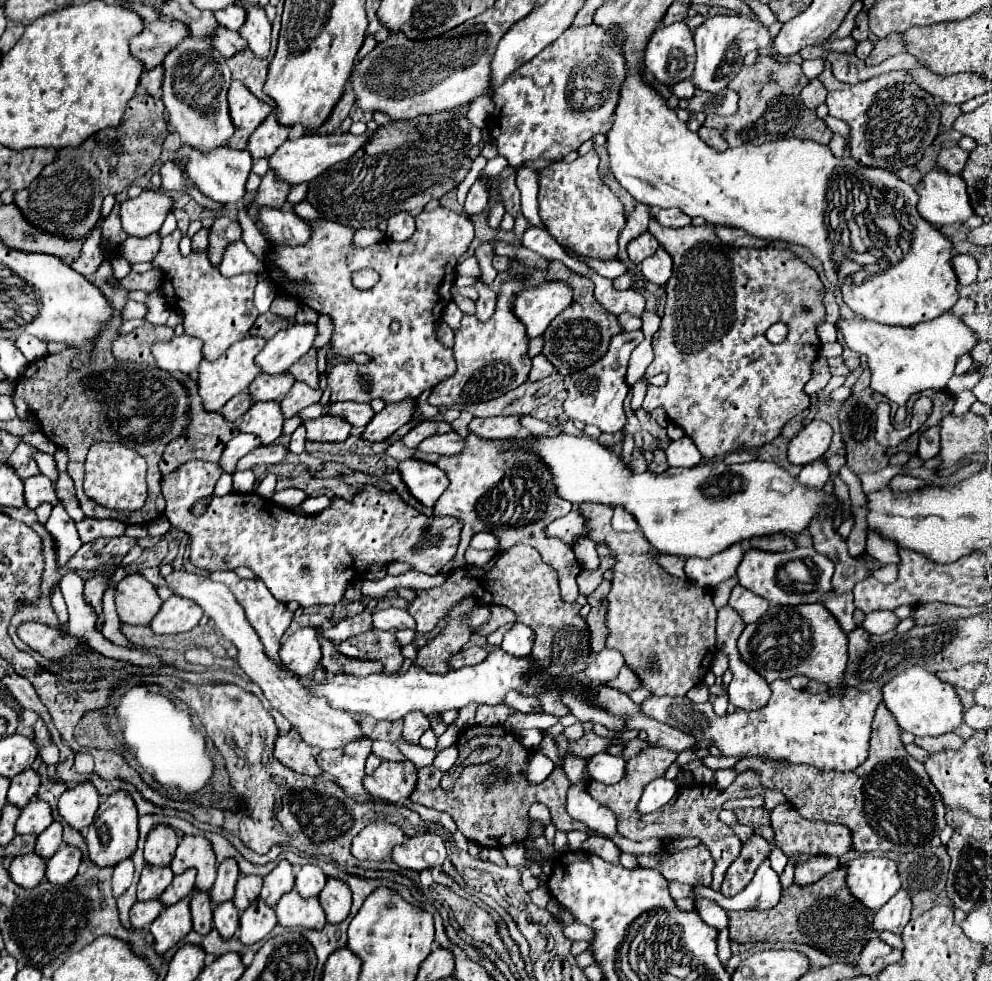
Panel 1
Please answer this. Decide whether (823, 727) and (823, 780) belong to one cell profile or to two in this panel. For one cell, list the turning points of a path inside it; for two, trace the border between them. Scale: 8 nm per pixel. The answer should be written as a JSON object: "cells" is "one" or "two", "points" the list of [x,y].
{"cells":"two","points":[[745,756],[768,755],[771,759],[786,759],[794,764],[814,765],[823,771],[854,771],[867,758],[873,717],[877,707],[882,702]]}

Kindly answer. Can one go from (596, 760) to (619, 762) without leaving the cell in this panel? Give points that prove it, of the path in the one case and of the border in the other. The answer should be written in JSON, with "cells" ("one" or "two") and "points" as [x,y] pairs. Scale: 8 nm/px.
{"cells":"one","points":[[608,763]]}

